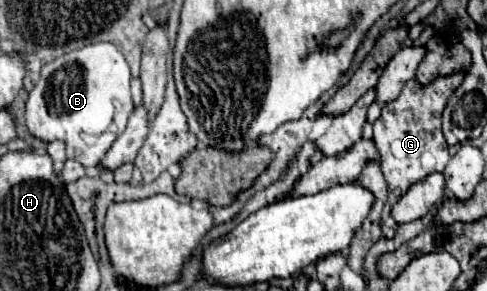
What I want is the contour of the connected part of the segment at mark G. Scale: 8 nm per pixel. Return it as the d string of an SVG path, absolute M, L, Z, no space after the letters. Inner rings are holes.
M461 69L453 75L437 77L427 85L411 79L409 83L405 83L401 95L389 101L381 111L381 117L373 123L373 141L379 147L381 169L389 185L389 199L383 207L383 217L391 217L393 203L397 203L397 199L401 199L401 195L405 195L405 191L409 191L413 183L425 179L429 173L443 171L447 167L451 157L445 135L441 131L441 115L453 91L463 83L465 73L467 71Z

